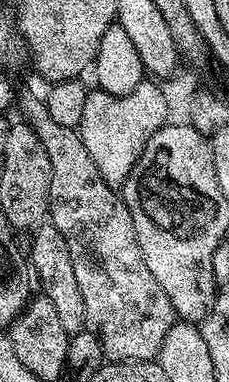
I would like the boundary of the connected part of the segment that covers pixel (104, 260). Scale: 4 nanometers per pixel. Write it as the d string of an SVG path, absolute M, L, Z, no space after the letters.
M23 93L19 97L18 94L17 109L18 105L23 112L20 113L22 120L33 127L37 139L41 139L45 152L49 154L49 221L57 227L57 231L61 231L61 235L65 235L65 243L69 243L73 271L81 286L81 296L85 299L86 328L98 335L104 358L108 362L150 361L158 358L161 343L171 326L176 324L177 318L169 303L169 295L161 291L161 283L157 283L157 279L153 279L153 271L145 267L129 207L123 202L122 196L101 179L89 151L85 151L85 143L81 143L78 129L61 127L61 123L56 123L50 117L47 102L42 96L34 97L31 93Z

